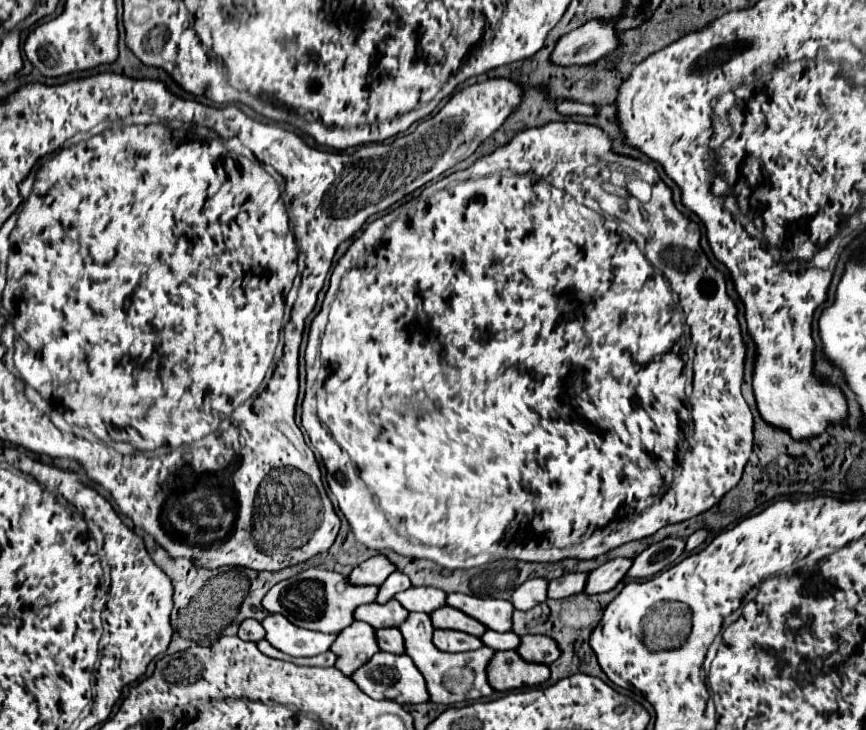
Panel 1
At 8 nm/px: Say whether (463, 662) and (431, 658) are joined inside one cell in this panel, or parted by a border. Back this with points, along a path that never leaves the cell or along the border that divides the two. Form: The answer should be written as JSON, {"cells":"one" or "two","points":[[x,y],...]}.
{"cells":"one","points":[[447,662]]}

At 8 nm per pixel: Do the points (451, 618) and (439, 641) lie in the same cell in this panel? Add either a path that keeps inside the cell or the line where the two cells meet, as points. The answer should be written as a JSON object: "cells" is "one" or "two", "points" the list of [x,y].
{"cells":"two","points":[[435,629],[453,629],[459,632],[470,633],[470,635],[481,638]]}

